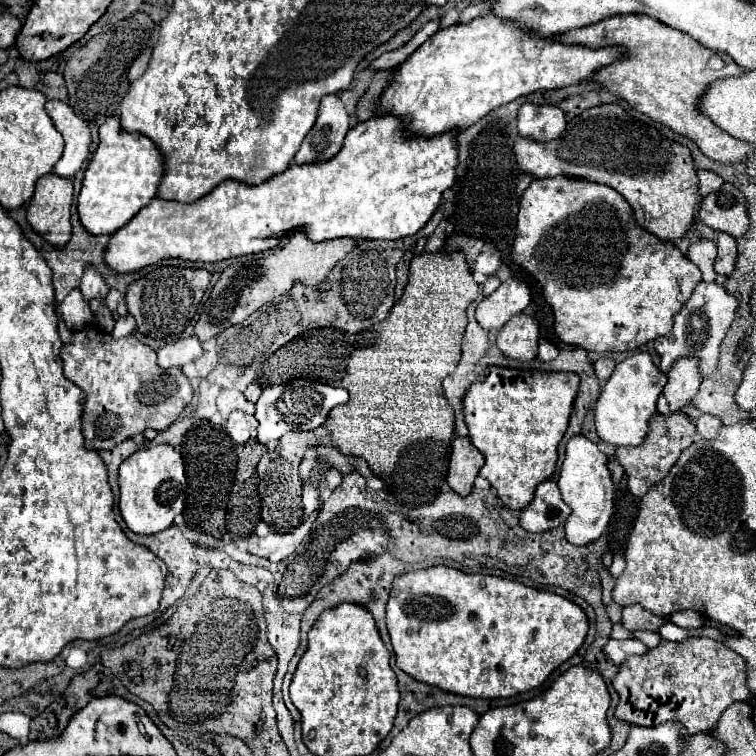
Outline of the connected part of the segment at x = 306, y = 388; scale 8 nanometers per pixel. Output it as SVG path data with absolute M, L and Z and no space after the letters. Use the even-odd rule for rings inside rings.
M292 379L288 383L280 383L274 387L266 387L256 401L256 419L258 419L258 435L260 443L278 441L288 431L312 431L320 427L330 409L348 401L348 391L340 387L330 387L310 379Z

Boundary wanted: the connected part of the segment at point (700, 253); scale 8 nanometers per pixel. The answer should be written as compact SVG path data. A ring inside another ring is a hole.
M702 239L698 243L692 243L688 249L688 259L698 265L702 271L702 281L714 281L716 271L714 271L714 259L716 259L716 243Z

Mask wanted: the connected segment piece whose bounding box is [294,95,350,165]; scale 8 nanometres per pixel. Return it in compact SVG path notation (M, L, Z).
M326 95L320 101L320 113L314 127L304 137L294 163L324 163L338 155L342 141L350 129L348 113L338 95Z

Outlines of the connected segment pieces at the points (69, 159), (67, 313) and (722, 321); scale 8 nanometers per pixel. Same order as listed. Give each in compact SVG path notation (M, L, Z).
M46 101L46 113L66 143L64 155L54 165L54 173L60 177L74 177L90 153L90 129L86 121L76 117L74 111L62 101Z
M74 289L60 305L60 313L62 313L62 319L66 323L66 327L70 331L78 331L78 329L84 329L92 323L92 311L90 311L90 305L82 299L82 293L78 289Z
M698 283L692 297L686 305L674 315L674 325L668 335L662 335L654 341L654 349L660 355L658 369L668 375L672 365L682 357L696 357L700 361L700 379L710 377L718 365L718 349L722 339L726 337L728 327L736 317L738 301L718 283Z

